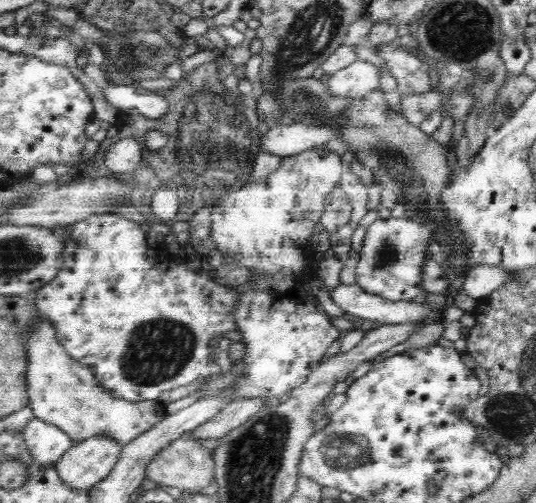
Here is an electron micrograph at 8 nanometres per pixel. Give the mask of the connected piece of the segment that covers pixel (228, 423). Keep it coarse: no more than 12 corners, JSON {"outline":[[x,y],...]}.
{"outline":[[270,397],[228,403],[188,434],[194,439],[222,438],[245,423]]}

